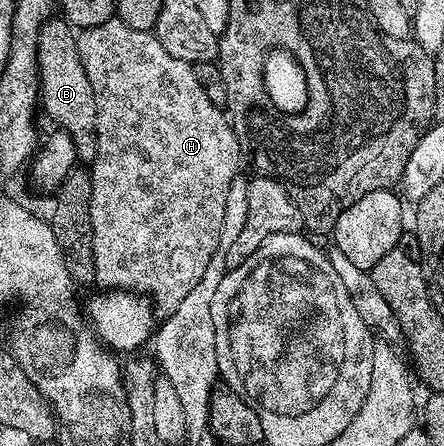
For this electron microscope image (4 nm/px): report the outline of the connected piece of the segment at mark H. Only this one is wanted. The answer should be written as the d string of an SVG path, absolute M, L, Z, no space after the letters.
M112 19L97 27L82 30L77 36L76 43L81 63L84 64L85 73L96 97L97 153L95 161L89 165L93 183L89 215L93 231L94 284L103 291L125 289L128 293L140 294L153 302L153 308L160 318L165 318L173 315L173 311L177 311L177 306L185 300L185 295L189 295L189 291L193 291L193 287L201 283L201 275L205 275L205 267L209 267L209 259L213 259L213 251L217 251L217 243L221 239L221 223L225 223L225 198L229 196L229 187L233 179L241 173L239 140L226 112L220 106L218 109L211 102L210 95L203 90L203 85L195 74L196 66L169 55L154 32L133 31L133 27L129 27L125 22Z

